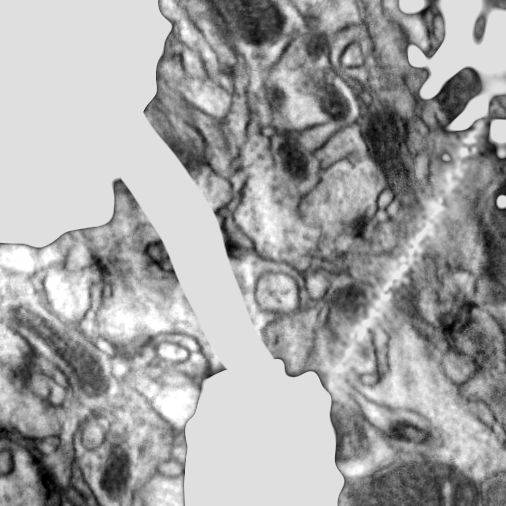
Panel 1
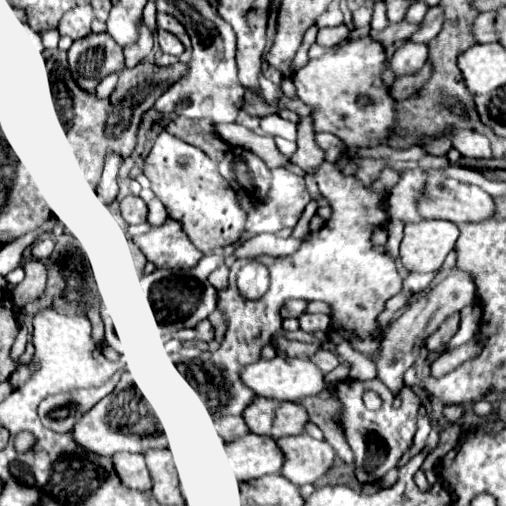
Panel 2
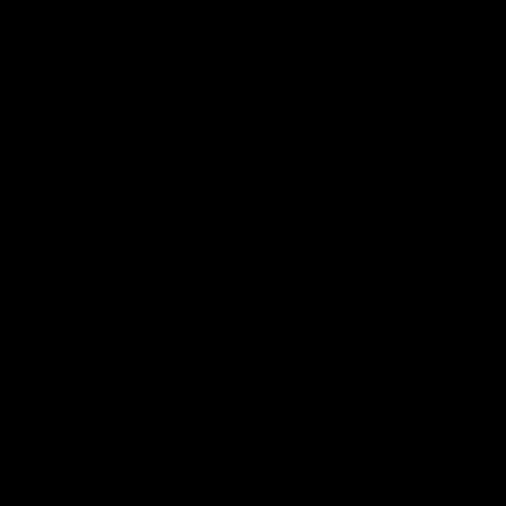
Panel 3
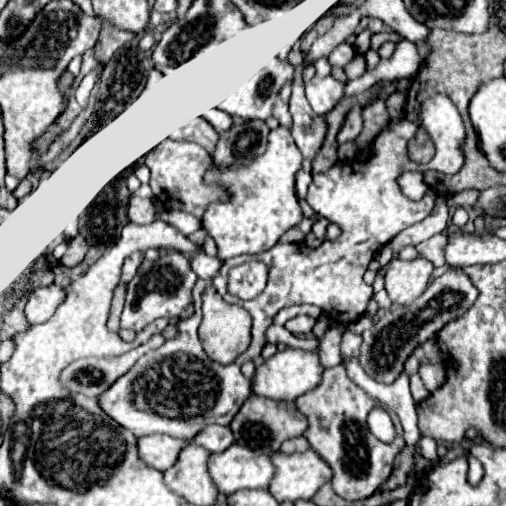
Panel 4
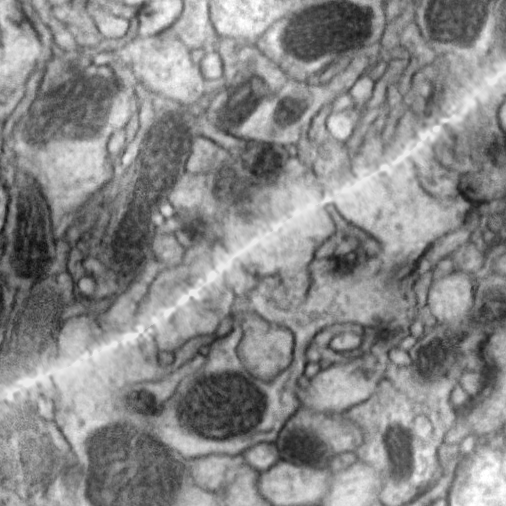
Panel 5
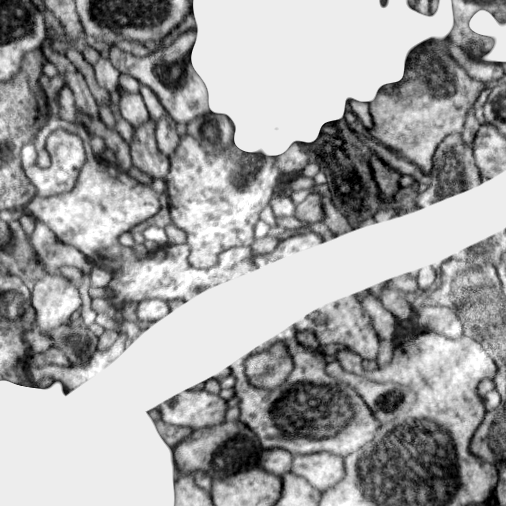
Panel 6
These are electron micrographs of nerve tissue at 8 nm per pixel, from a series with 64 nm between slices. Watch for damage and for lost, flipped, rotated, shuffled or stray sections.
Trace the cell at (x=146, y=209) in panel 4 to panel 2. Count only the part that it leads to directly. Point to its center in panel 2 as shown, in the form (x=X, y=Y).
(x=134, y=211)

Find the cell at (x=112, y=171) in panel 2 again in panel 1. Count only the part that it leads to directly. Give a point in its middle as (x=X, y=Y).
(x=420, y=163)

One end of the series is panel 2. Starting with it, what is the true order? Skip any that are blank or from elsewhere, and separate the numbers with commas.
2, 1, 4, 5, 6

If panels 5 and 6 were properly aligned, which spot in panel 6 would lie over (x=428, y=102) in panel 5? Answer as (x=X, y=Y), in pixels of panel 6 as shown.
(x=44, y=94)

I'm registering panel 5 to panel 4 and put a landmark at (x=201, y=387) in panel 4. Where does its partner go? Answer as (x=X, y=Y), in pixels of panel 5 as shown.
(x=243, y=405)

